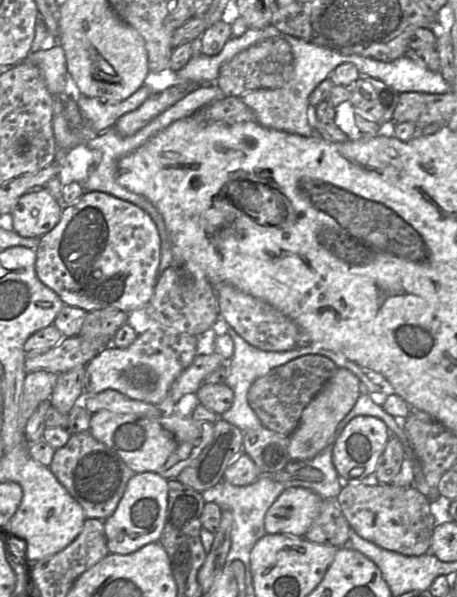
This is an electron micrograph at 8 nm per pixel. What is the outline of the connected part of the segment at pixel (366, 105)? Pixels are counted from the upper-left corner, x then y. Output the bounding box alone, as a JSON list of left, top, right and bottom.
[349,76,399,126]

